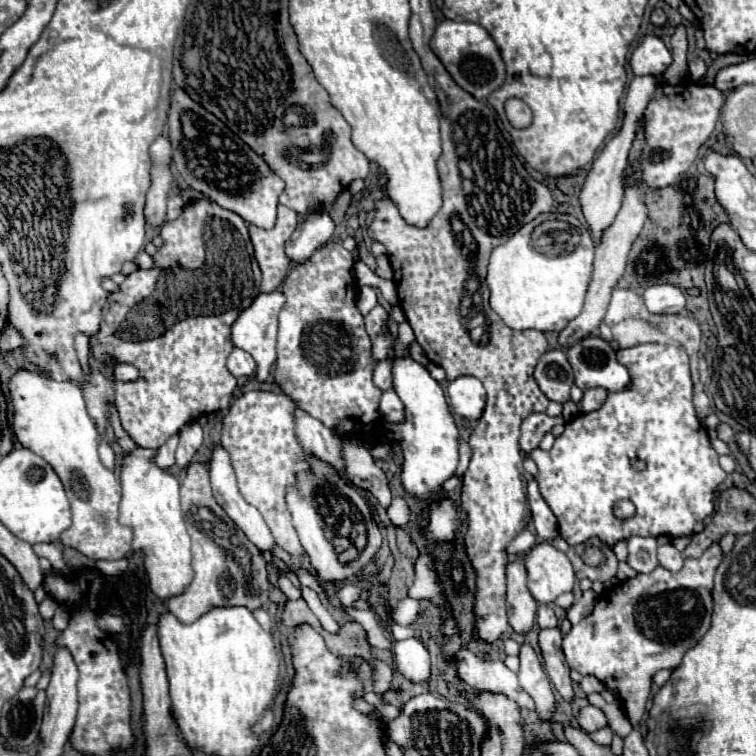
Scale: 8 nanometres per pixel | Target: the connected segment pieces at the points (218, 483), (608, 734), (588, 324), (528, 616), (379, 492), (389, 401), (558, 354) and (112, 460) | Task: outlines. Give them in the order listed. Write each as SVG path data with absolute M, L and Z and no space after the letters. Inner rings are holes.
M214 445L212 459L208 463L212 493L228 517L248 535L248 539L260 549L270 551L274 547L272 533L264 523L256 507L248 505L236 487L236 475L230 463L230 455L222 445Z
M606 727L606 729L600 729L600 731L594 731L594 733L588 733L588 737L590 737L594 743L602 745L602 747L610 747L612 735L614 735L614 731L608 729L608 727Z
M630 185L630 187L624 191L624 201L622 201L622 207L620 207L620 211L618 211L616 221L612 223L612 227L608 227L608 231L604 231L602 243L596 247L594 273L592 273L592 281L590 281L588 291L586 291L584 309L582 309L582 313L580 313L574 321L568 323L566 329L562 329L562 331L558 333L558 343L560 343L562 349L570 347L572 343L578 343L580 339L588 337L592 331L598 329L600 319L604 319L604 315L606 315L606 309L608 309L608 303L610 303L610 293L612 293L614 285L618 283L618 279L624 275L628 251L630 251L634 239L640 235L646 217L648 217L648 211L646 211L646 205L644 205L644 193L642 193L640 187Z
M522 557L508 563L506 581L508 581L508 593L506 593L508 621L514 627L514 631L524 633L534 625L536 601L526 587L526 569Z
M342 441L342 459L346 461L346 465L344 465L346 479L352 481L354 487L370 491L384 509L390 507L392 493L388 489L386 475L376 465L376 461L368 453L368 449L362 445L356 445L352 441Z
M388 389L382 393L380 413L386 423L396 423L396 413L400 413L400 397L396 395L394 389Z
M562 349L546 351L536 365L534 379L550 401L566 403L570 399L570 387L574 385L572 367Z
M100 443L100 461L106 469L114 469L116 467L116 457L114 457L114 449L108 443Z

